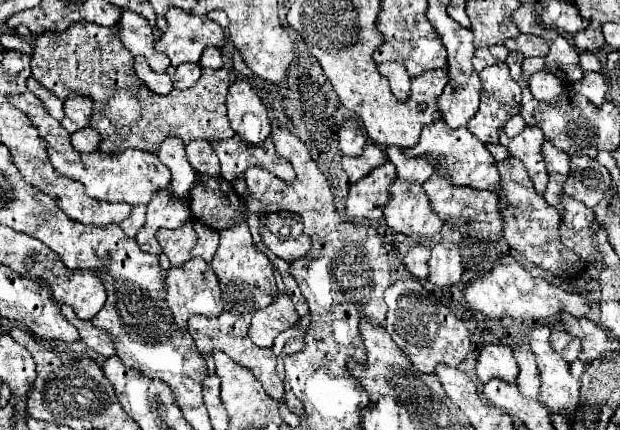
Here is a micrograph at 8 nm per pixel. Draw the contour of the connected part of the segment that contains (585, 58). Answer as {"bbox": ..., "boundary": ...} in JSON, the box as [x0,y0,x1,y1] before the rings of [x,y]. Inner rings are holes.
{"bbox":[579,53,601,71],"boundary":[[[579,53],[579,63],[583,71],[599,71],[601,63],[593,53]]]}

